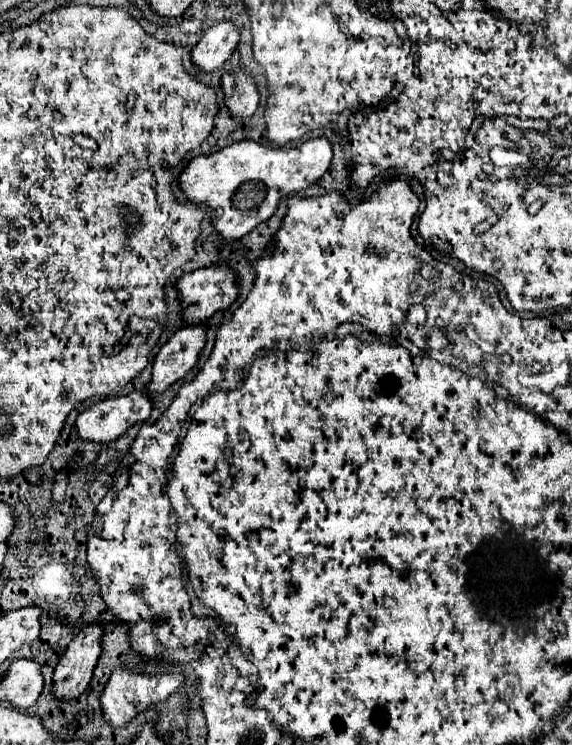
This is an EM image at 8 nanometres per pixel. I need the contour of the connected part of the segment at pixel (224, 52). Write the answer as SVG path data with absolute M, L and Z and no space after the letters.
M222 21L202 33L200 41L192 49L192 61L204 71L214 71L230 59L238 47L238 41L238 27L232 21Z

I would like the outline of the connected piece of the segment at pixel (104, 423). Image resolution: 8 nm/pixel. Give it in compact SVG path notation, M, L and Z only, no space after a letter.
M132 391L122 397L110 397L100 401L92 409L80 413L76 421L76 433L82 439L110 443L124 435L134 423L144 423L152 413L152 401L140 391Z

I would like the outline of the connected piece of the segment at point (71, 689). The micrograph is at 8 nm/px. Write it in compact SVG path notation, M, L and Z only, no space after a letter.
M100 623L82 629L68 645L54 671L54 695L72 699L84 693L100 657Z

